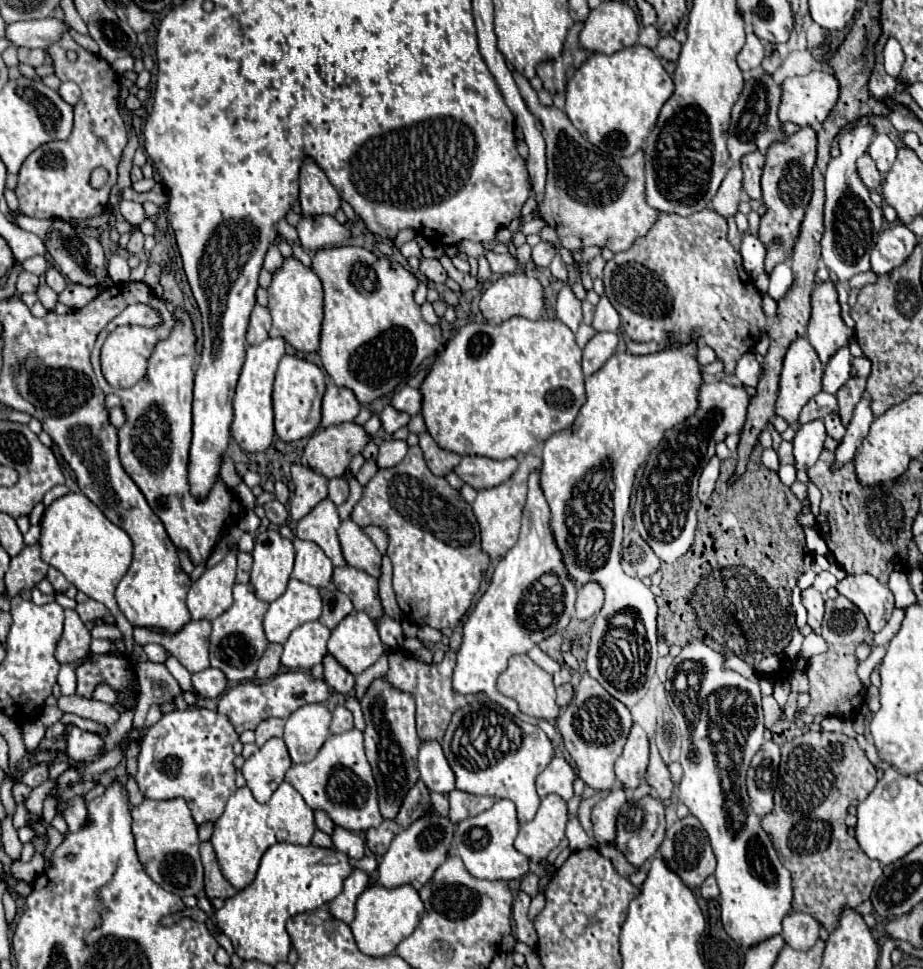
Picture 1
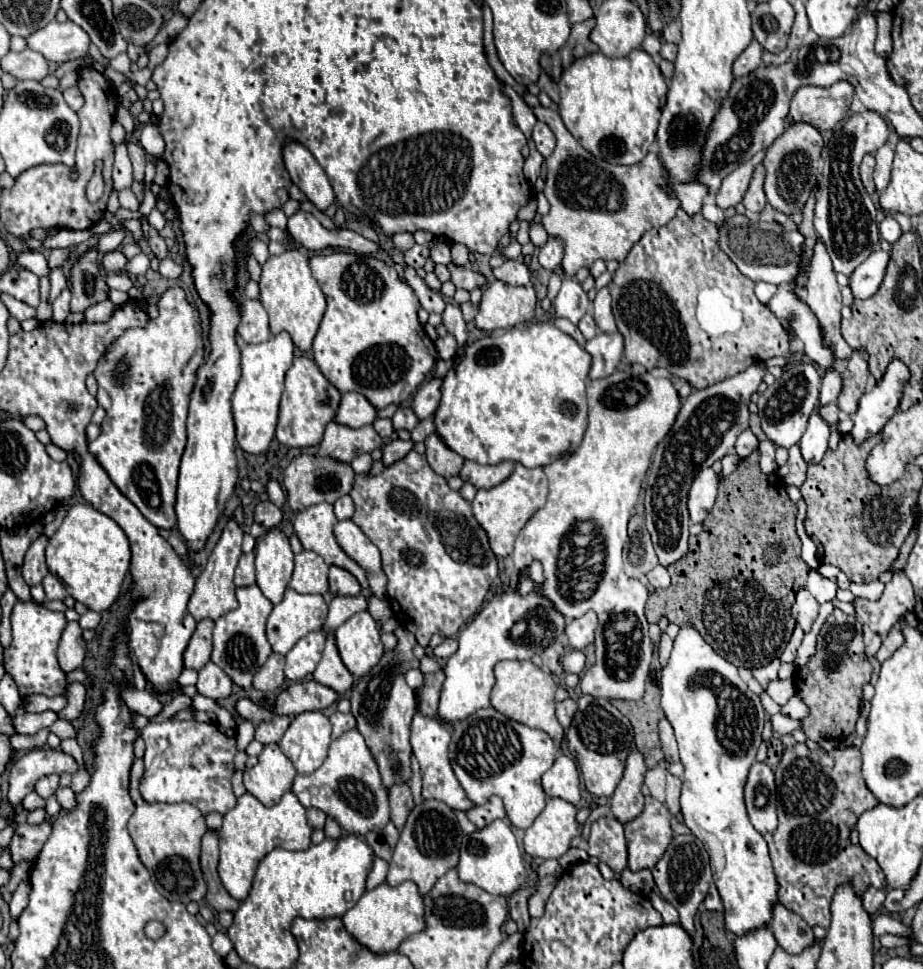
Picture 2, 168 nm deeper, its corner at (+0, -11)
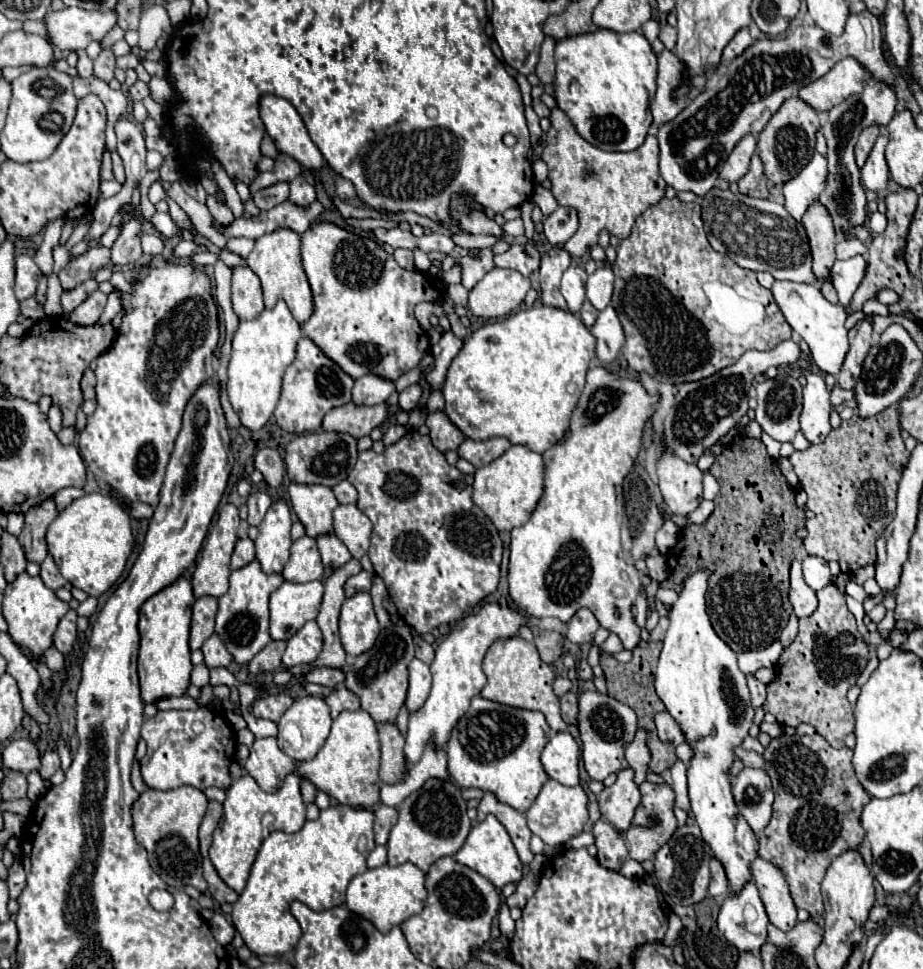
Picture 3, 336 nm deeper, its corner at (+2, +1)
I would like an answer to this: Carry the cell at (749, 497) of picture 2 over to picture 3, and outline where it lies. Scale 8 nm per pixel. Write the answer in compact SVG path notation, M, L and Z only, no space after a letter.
M743 437L743 443L731 443L723 449L717 457L713 467L709 469L717 479L721 491L719 499L715 497L715 511L711 517L701 525L687 525L681 529L679 537L679 553L673 555L675 561L665 581L659 583L663 589L673 589L681 593L683 581L701 571L711 571L709 575L709 589L707 589L707 613L715 633L735 651L753 651L765 649L773 641L779 639L781 631L787 625L787 619L793 611L789 603L789 567L795 559L805 559L807 551L803 549L803 541L795 535L797 527L803 527L805 513L795 505L795 491L781 473L775 459L769 457L765 445L759 439Z

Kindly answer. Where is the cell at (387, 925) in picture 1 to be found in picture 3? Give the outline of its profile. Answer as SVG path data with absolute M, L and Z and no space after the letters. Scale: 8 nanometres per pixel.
M403 863L397 867L377 867L367 869L365 873L353 877L353 881L347 887L347 909L361 915L363 919L371 921L377 931L387 933L391 927L401 925L405 919L419 915L423 909L423 903L427 899L427 889L423 885L425 873L419 871L413 863Z

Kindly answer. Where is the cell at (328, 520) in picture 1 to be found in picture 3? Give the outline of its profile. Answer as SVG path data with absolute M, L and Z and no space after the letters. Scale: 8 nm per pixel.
M289 485L291 505L307 535L317 539L333 533L333 509L339 505L333 491L323 485Z

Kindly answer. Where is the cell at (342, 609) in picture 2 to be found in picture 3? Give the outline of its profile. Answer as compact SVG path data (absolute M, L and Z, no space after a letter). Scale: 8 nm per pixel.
M361 571L359 575L353 575L345 581L343 589L345 589L345 597L353 597L355 593L361 593L361 591L369 591L371 589L371 579L373 575L367 573L367 571Z

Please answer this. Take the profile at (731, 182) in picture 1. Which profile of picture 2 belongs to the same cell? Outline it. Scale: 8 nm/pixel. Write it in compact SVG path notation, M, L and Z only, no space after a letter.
M761 151L759 155L753 155L747 163L741 163L731 175L727 175L723 179L723 185L719 189L719 193L715 195L715 201L721 209L727 209L727 207L735 207L737 203L741 203L747 187L749 187L749 181L751 181L751 175L753 175L753 169L763 161L765 153Z

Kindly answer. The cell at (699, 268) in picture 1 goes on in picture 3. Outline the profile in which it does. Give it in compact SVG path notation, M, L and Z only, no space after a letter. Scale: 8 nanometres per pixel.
M665 197L661 199L657 205L651 205L643 215L637 217L635 225L633 225L633 231L627 239L621 241L621 245L617 247L617 259L613 263L613 273L615 273L615 291L613 291L613 303L611 307L617 311L617 317L623 325L623 331L625 331L625 347L621 349L623 357L627 359L629 367L635 369L635 371L645 371L649 373L653 379L661 381L661 383L687 383L687 381L699 381L699 379L705 379L717 371L721 371L723 367L729 367L733 365L745 351L749 349L757 349L757 351L771 351L773 347L777 347L781 341L785 339L791 339L791 327L789 323L785 321L781 309L777 307L773 295L769 289L761 287L755 279L755 273L753 271L747 271L747 269L741 269L737 267L727 255L723 253L717 253L713 251L713 247L709 245L707 241L707 235L705 235L705 229L703 229L703 219L701 219L701 205L699 203L683 203L679 197Z

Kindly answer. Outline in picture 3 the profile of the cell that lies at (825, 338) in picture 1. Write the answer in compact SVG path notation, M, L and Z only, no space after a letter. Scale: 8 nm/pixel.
M815 201L803 215L801 223L807 231L809 245L811 245L813 275L817 279L827 279L831 275L831 267L835 263L837 235L833 231L833 221L829 219L829 215L825 215L825 207L821 207Z

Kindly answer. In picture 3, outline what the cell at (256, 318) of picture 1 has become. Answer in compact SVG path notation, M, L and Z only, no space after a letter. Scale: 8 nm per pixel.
M249 267L233 269L231 299L233 299L233 311L237 313L241 321L251 321L263 311L263 295L261 295L259 277Z

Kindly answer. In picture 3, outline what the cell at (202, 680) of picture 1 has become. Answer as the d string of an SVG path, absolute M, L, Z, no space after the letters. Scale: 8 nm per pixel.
M211 635L205 645L201 647L203 655L205 655L205 665L209 669L217 669L217 667L229 667L231 663L231 655L229 651L225 651L225 645L221 643L221 639L217 639L217 635Z

